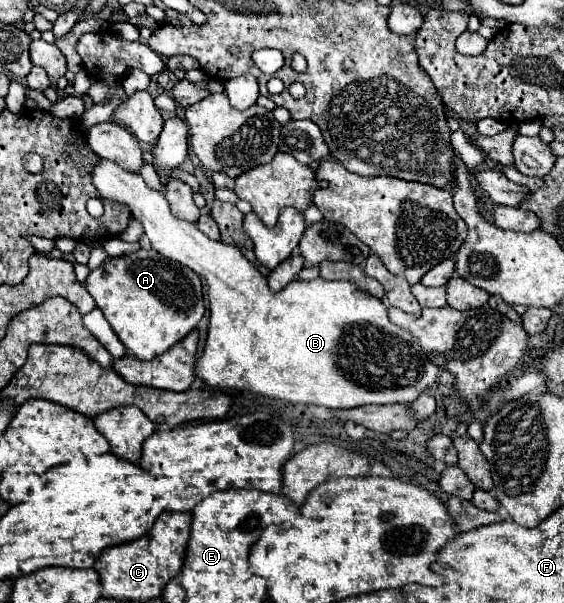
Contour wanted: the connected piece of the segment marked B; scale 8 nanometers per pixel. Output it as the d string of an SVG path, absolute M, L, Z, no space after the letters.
M97 159L95 165L91 165L91 181L95 185L95 189L99 191L99 195L103 199L109 199L109 201L115 201L115 203L123 203L129 207L133 219L137 219L143 229L145 229L145 235L149 237L151 245L155 251L159 251L161 255L177 261L177 263L183 263L183 265L189 265L189 269L193 269L195 273L199 273L201 277L205 277L205 281L209 283L209 311L211 311L211 319L209 319L209 331L207 331L207 341L205 341L205 347L203 347L203 353L201 357L195 361L195 375L205 381L209 387L219 387L219 389L237 389L237 391L249 391L249 393L255 393L255 395L265 395L265 397L271 397L271 399L281 399L281 401L289 401L289 403L299 403L299 405L323 405L323 407L329 407L329 409L353 409L353 407L361 407L361 405L371 405L371 403L377 403L377 405L385 405L385 403L413 403L419 393L423 393L431 383L437 383L437 375L441 373L441 369L437 365L433 365L427 355L421 351L421 347L417 345L415 337L393 325L387 317L387 309L385 305L375 299L373 295L367 295L365 291L359 291L353 283L349 281L325 281L325 279L313 279L313 281L299 281L295 279L293 283L289 283L289 287L285 287L283 291L275 293L269 289L267 285L267 279L243 257L243 253L237 249L237 247L231 247L231 245L225 245L221 241L211 241L209 237L205 237L195 223L185 223L181 219L177 219L173 213L171 213L171 207L167 203L167 199L163 197L161 191L155 191L151 189L141 173L133 173L133 171L125 171L121 165L109 161L109 159Z

